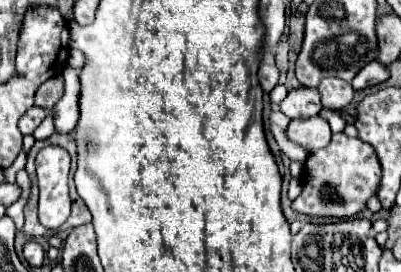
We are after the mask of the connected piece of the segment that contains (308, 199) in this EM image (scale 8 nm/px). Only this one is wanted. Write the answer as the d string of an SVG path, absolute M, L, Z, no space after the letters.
M344 133L332 135L328 147L312 153L306 161L306 181L302 195L292 201L292 209L312 217L350 219L366 207L366 201L376 193L380 181L380 163L376 151L362 139L350 139Z

